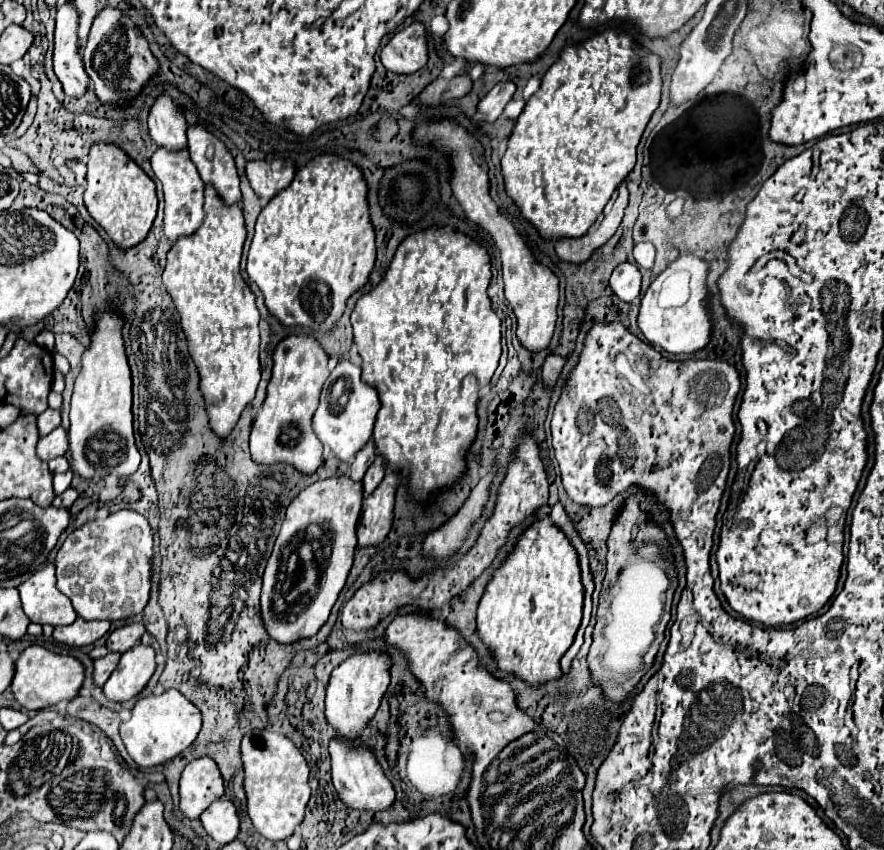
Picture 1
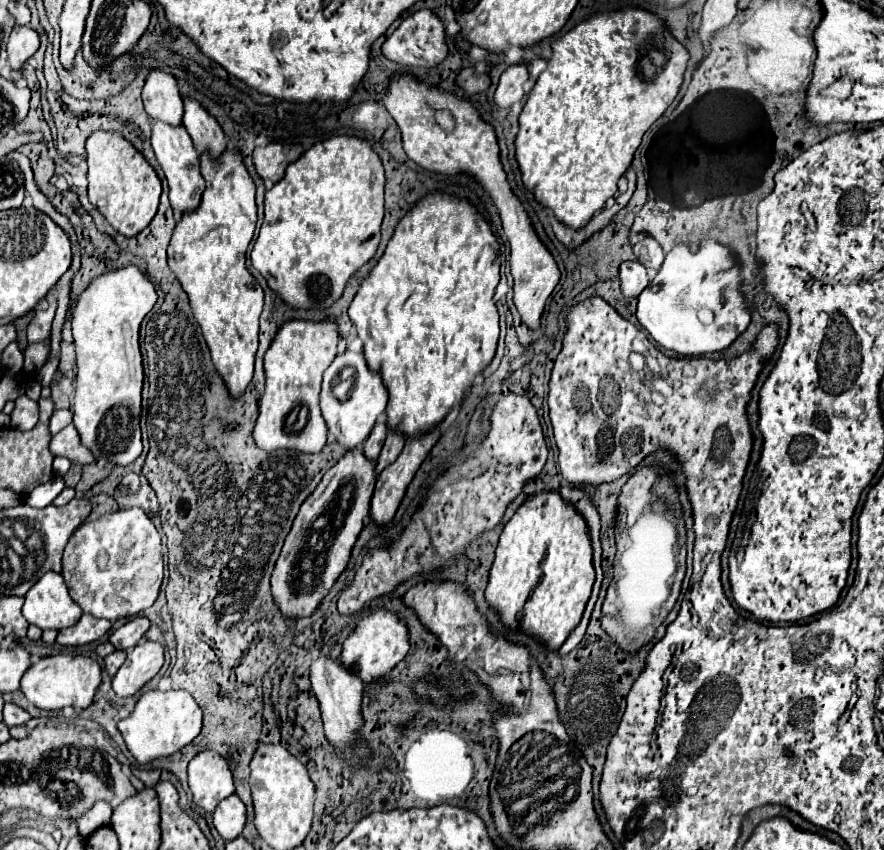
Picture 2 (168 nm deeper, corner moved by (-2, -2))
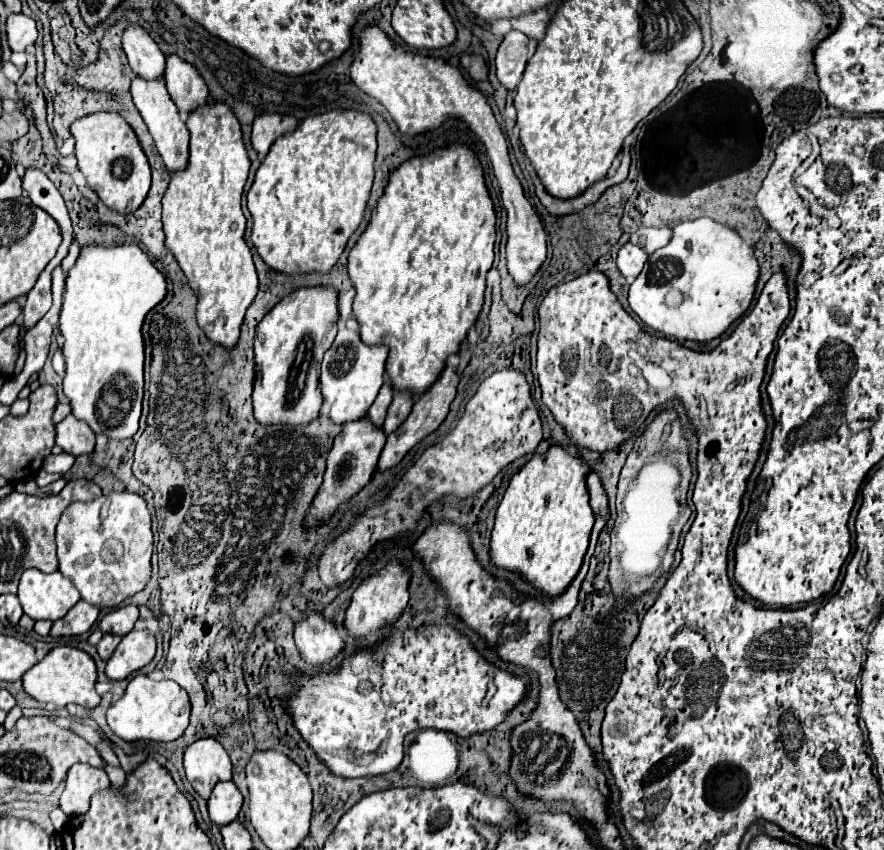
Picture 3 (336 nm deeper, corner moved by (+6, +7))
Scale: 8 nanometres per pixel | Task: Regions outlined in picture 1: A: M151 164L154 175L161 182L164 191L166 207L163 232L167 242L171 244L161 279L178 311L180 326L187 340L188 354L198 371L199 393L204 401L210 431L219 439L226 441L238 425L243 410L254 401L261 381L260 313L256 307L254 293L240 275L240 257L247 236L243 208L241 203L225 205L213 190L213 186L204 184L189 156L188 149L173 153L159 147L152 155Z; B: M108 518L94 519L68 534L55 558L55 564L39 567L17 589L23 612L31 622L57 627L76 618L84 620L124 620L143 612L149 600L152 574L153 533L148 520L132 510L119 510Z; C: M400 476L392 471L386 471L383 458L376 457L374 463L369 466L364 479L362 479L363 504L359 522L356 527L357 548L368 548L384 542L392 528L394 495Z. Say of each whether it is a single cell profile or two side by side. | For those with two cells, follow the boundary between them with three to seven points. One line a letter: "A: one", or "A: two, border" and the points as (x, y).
A: two, border (205, 185), (202, 224), (191, 236), (180, 237), (171, 245)
B: two, border (55, 564), (56, 586), (67, 597), (79, 616)
C: two, border (387, 471), (373, 491), (363, 499)

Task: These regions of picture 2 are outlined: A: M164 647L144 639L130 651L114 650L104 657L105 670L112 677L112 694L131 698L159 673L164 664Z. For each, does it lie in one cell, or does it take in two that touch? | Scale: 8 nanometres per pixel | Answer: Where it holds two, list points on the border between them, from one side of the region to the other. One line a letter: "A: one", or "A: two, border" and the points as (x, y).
A: two, border (127, 651), (125, 659), (112, 677)

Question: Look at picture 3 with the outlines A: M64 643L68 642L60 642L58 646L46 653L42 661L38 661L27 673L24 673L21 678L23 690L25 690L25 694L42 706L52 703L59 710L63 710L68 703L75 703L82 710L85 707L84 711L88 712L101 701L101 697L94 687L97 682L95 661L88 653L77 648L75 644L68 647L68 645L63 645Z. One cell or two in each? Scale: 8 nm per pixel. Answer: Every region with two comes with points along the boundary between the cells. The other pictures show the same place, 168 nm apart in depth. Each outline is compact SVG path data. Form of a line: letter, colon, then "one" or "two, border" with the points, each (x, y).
A: one

